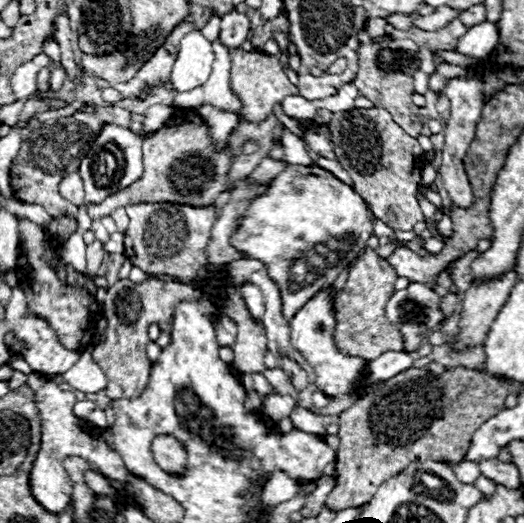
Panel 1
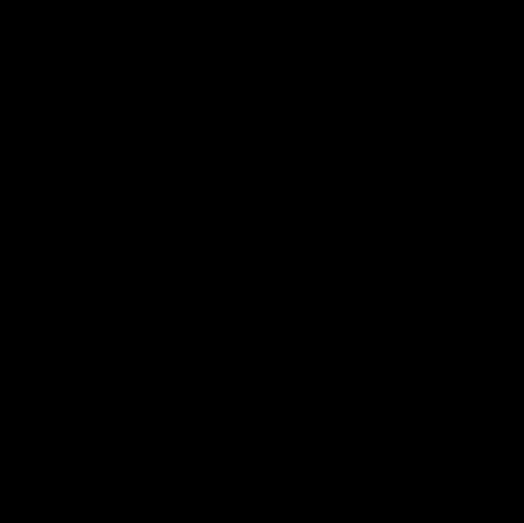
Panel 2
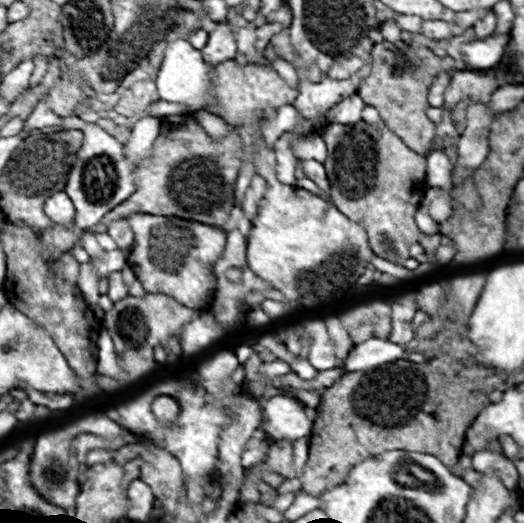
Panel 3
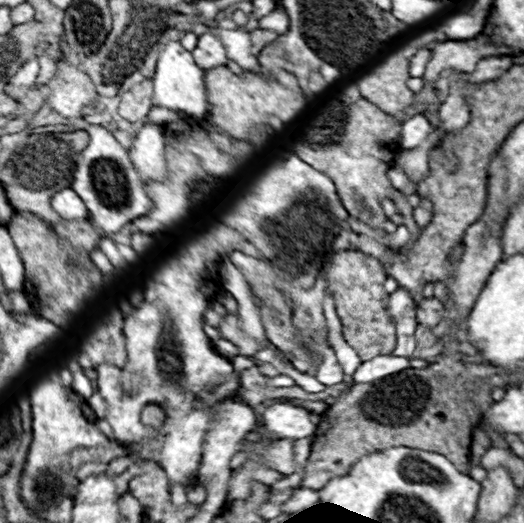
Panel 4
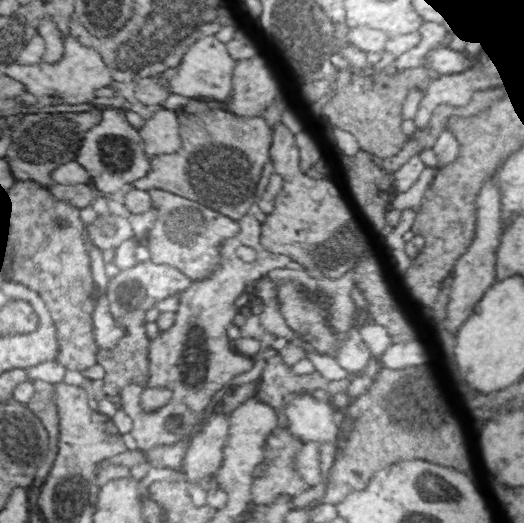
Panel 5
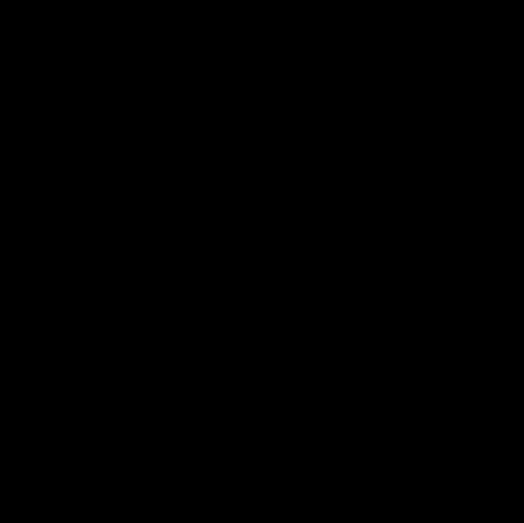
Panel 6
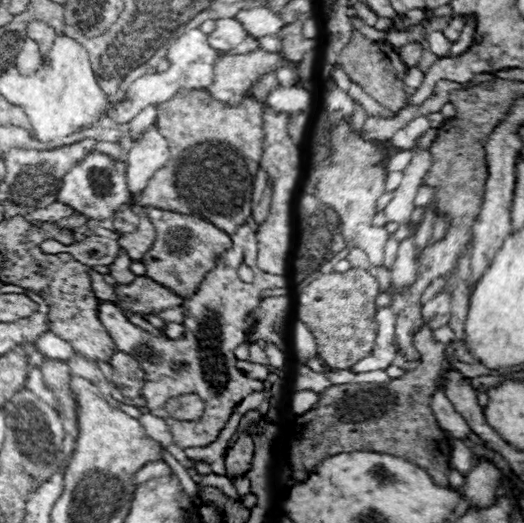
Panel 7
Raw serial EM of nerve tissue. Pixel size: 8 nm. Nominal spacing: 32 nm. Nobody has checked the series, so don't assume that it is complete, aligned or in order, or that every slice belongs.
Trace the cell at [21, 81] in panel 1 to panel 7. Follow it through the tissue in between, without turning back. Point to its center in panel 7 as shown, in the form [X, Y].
[28, 61]

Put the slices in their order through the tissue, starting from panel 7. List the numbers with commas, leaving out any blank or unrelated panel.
7, 5, 4, 3, 1

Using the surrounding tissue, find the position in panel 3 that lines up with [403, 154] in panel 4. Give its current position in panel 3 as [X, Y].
[427, 194]

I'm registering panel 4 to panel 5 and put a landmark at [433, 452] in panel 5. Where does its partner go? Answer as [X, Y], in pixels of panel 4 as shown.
[412, 439]

